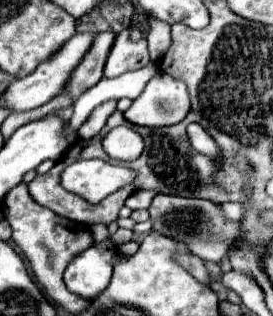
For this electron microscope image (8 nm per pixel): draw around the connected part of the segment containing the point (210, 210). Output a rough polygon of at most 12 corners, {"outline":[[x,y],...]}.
{"outline":[[156,195],[154,231],[220,263],[240,223],[206,199]]}

